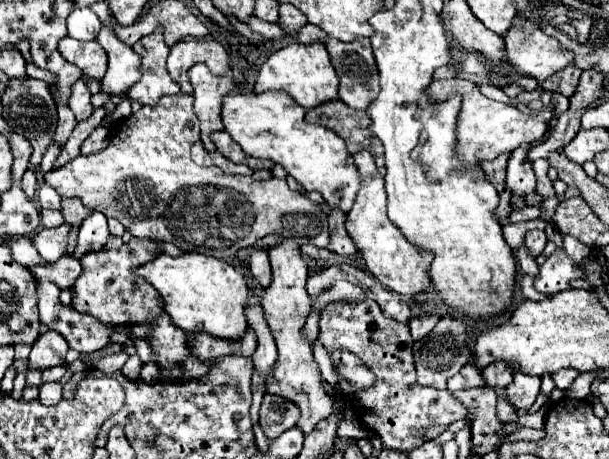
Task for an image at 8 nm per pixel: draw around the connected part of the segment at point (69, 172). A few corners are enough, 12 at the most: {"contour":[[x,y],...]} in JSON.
{"contour":[[193,94],[43,180],[133,236],[231,258],[327,248],[285,180],[197,166]]}

